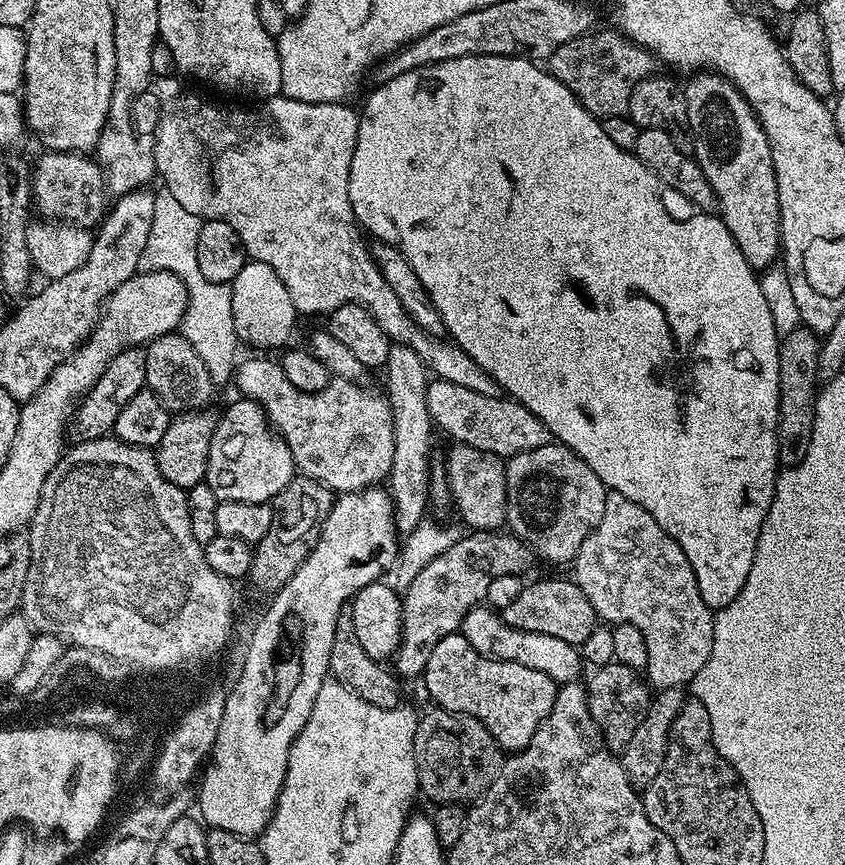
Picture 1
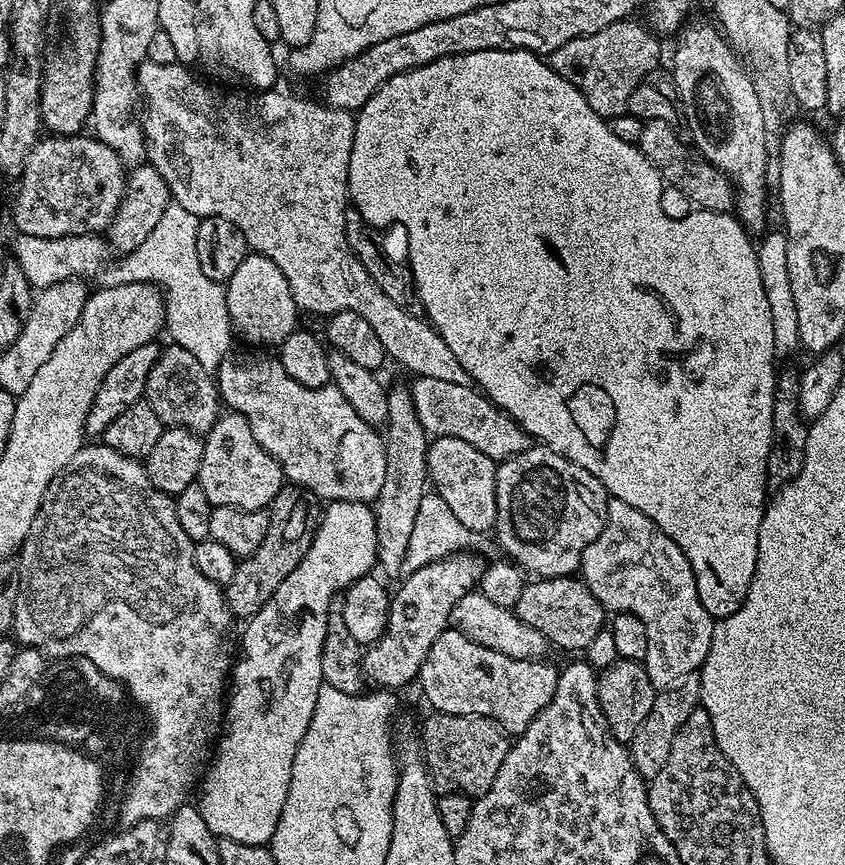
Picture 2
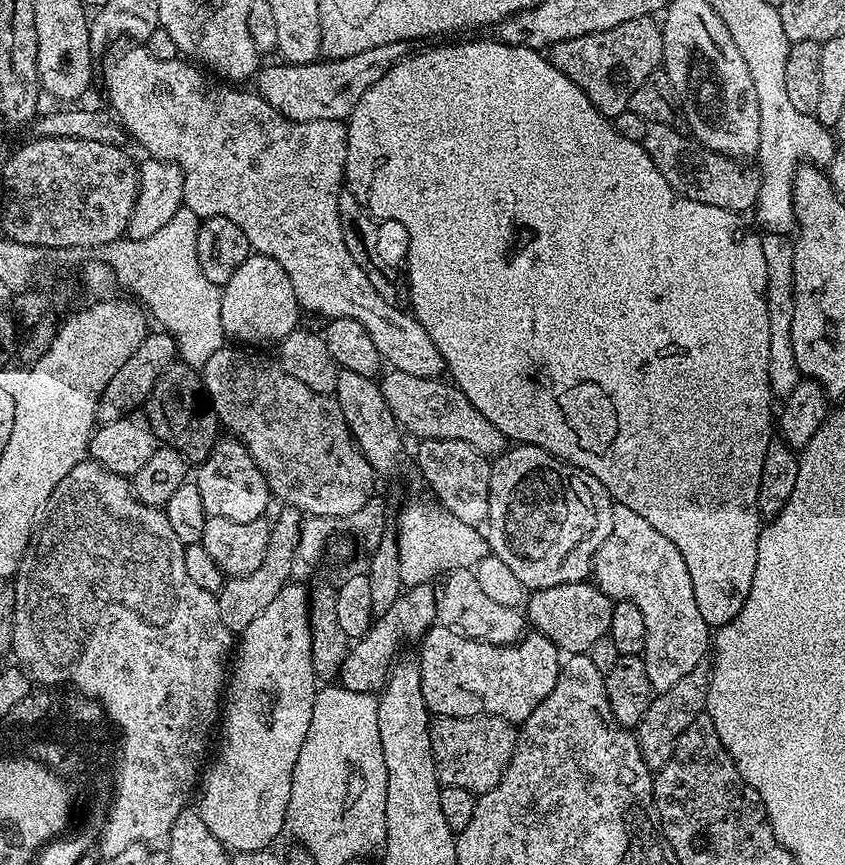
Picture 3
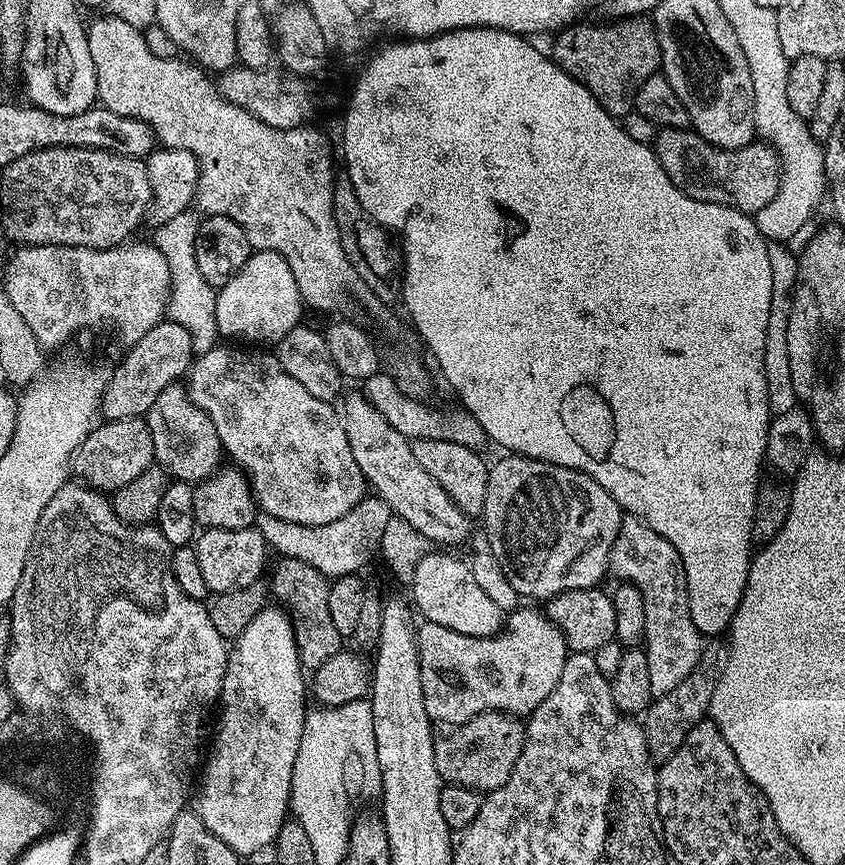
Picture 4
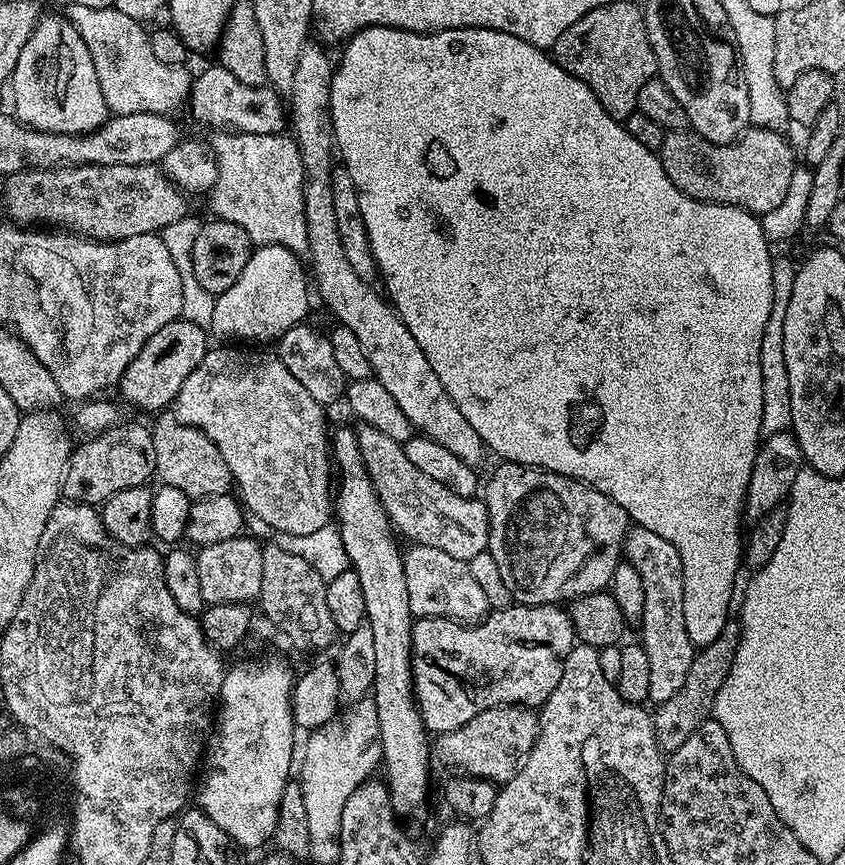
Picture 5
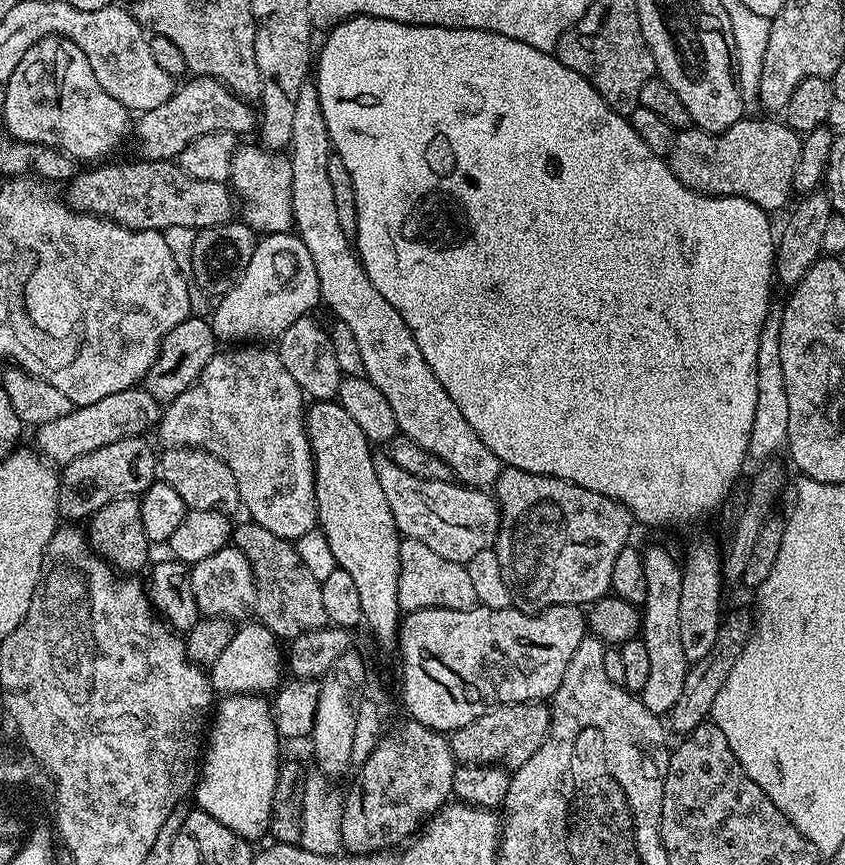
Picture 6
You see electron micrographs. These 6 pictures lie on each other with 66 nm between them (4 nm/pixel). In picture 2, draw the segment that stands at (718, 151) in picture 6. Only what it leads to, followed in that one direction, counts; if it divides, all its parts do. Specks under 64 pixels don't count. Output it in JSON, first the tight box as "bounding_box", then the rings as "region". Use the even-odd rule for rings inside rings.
{"bounding_box":[640,120,734,213],"region":[[[645,120],[640,152],[658,170],[669,189],[677,188],[697,209],[705,212],[731,213],[734,208],[734,189],[724,173],[715,168],[707,158],[697,152],[691,143],[680,141],[681,133],[666,122]]]}

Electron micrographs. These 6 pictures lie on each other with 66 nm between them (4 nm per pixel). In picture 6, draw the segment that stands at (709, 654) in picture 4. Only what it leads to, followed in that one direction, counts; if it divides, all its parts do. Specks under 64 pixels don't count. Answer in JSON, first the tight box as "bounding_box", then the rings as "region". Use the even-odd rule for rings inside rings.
{"bounding_box":[666,608,754,734],"region":[[[736,608],[733,612],[723,613],[718,638],[712,647],[712,655],[704,660],[695,661],[689,667],[686,674],[686,686],[682,686],[682,695],[679,696],[678,702],[674,702],[671,712],[667,713],[666,720],[670,728],[672,723],[674,731],[687,734],[709,719],[714,698],[718,698],[718,690],[722,690],[722,682],[726,682],[726,674],[734,670],[734,662],[738,662],[738,654],[746,650],[746,642],[750,638],[753,627],[754,616],[749,609],[747,612],[744,608]]]}

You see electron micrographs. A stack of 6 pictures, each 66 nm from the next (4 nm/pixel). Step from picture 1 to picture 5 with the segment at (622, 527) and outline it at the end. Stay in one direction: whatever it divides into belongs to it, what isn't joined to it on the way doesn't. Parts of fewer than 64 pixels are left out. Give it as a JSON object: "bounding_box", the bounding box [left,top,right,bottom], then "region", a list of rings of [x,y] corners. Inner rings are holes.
{"bounding_box":[622,526,697,705],"region":[[[635,526],[628,529],[622,556],[627,564],[638,570],[642,586],[646,590],[642,643],[646,658],[650,658],[648,700],[657,705],[666,702],[666,698],[673,694],[678,694],[682,682],[686,682],[686,674],[690,674],[690,662],[697,654],[697,649],[690,642],[690,634],[686,634],[686,617],[682,614],[682,558],[678,558],[678,550],[674,550],[674,546],[666,542],[666,538],[654,534],[654,530]]]}

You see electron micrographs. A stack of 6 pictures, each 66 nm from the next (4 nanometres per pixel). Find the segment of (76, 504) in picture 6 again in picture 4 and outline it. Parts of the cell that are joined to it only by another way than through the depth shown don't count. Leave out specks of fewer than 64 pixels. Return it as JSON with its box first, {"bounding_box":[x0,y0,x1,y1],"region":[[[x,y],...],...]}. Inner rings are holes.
{"bounding_box":[74,416,156,494],"region":[[[135,416],[121,420],[104,420],[97,423],[80,444],[74,457],[74,472],[90,488],[105,494],[126,486],[147,468],[153,467],[156,455],[150,438],[147,419]]]}

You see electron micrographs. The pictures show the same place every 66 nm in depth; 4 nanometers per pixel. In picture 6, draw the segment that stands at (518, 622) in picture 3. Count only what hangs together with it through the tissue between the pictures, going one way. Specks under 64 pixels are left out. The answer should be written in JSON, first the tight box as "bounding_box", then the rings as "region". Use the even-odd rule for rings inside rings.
{"bounding_box":[398,541,477,613],"region":[[[400,541],[400,573],[398,574],[398,602],[405,613],[426,610],[427,608],[449,608],[466,610],[477,607],[474,585],[465,565],[450,562],[439,554],[434,554],[422,542]]]}

